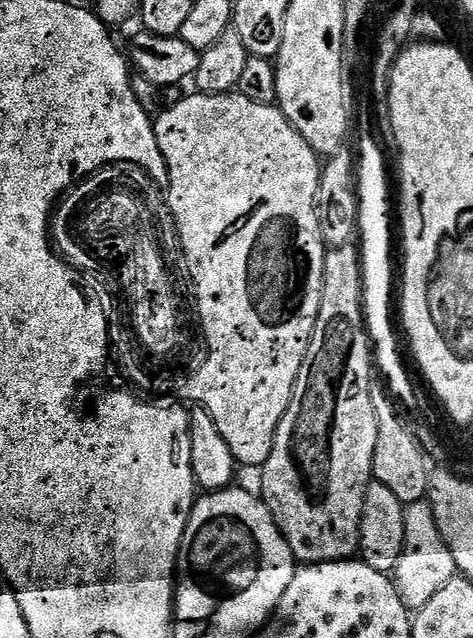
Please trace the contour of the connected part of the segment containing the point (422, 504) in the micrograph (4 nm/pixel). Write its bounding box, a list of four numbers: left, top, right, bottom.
[395,500,457,611]

